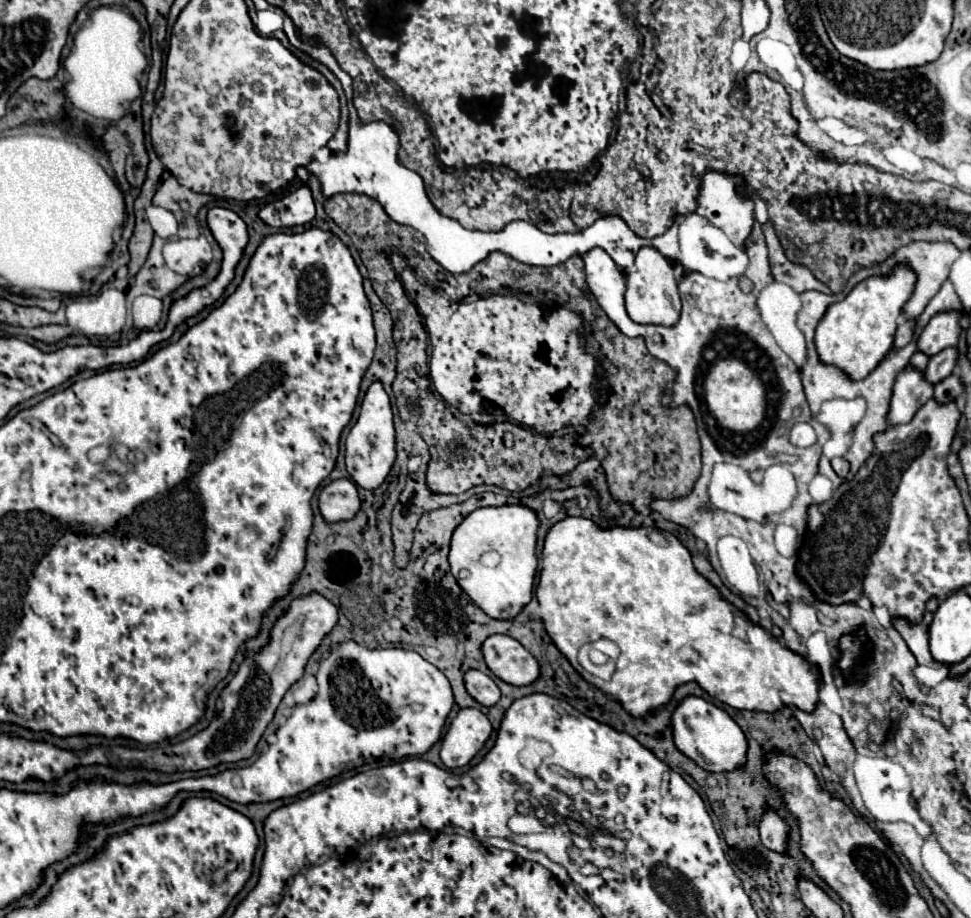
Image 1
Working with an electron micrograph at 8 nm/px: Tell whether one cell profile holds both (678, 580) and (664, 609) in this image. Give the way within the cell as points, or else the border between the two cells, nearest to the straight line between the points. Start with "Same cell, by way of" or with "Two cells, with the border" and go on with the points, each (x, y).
Same cell, by way of (668, 591)

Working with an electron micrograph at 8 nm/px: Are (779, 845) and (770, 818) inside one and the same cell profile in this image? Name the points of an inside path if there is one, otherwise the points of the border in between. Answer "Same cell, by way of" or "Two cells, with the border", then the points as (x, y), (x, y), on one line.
Same cell, by way of (775, 832)

